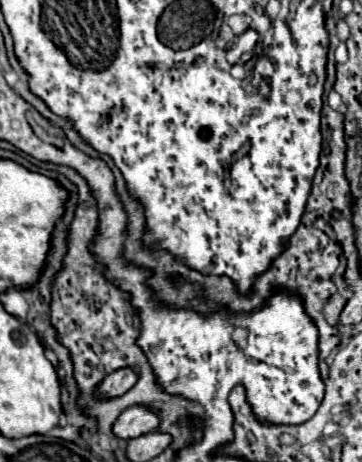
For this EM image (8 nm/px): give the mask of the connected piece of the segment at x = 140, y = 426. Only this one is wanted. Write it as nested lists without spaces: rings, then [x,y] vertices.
[[[128,407],[122,411],[122,415],[112,425],[112,431],[118,439],[134,439],[144,433],[156,431],[158,417],[152,411],[146,411],[146,407]]]

